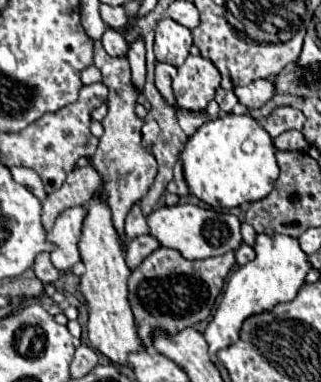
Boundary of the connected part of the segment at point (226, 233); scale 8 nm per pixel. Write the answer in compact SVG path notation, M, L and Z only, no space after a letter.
M174 205L174 207L160 207L152 211L146 217L146 221L150 227L150 235L158 239L162 247L180 251L182 257L188 261L224 255L228 251L236 251L242 245L240 221L236 215L230 213L218 213L198 205Z

